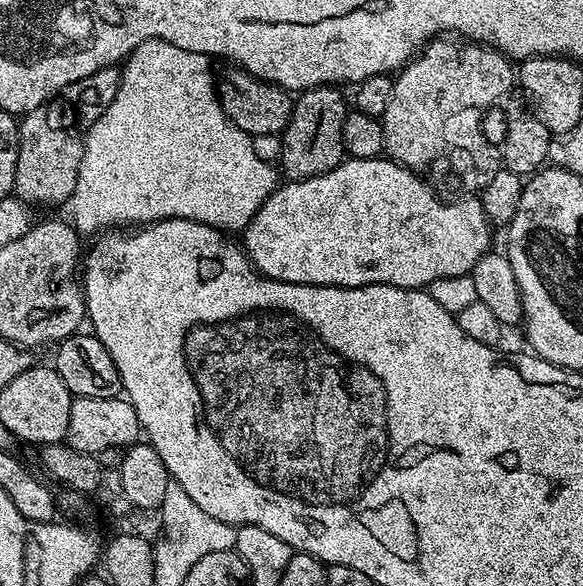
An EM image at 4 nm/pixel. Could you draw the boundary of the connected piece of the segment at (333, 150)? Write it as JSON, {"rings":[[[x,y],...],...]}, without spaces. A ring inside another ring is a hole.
{"rings":[[[322,85],[316,89],[304,89],[294,98],[291,118],[281,134],[281,173],[287,181],[304,181],[317,175],[325,175],[344,160],[341,127],[347,118],[349,105],[343,102],[343,93],[342,88]]]}

